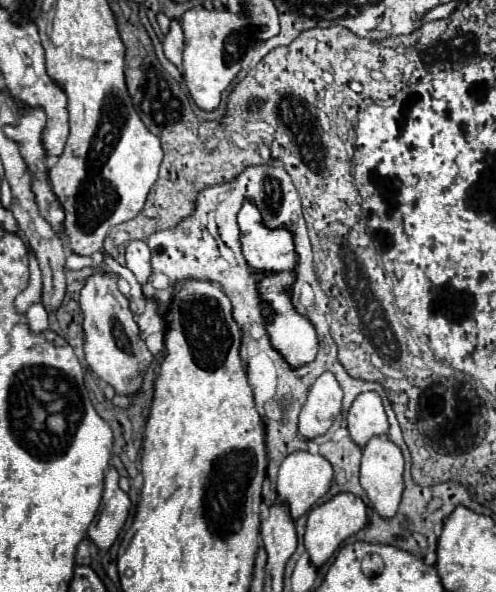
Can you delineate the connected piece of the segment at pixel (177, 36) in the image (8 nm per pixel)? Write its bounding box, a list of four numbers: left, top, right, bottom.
[163,19,183,65]

